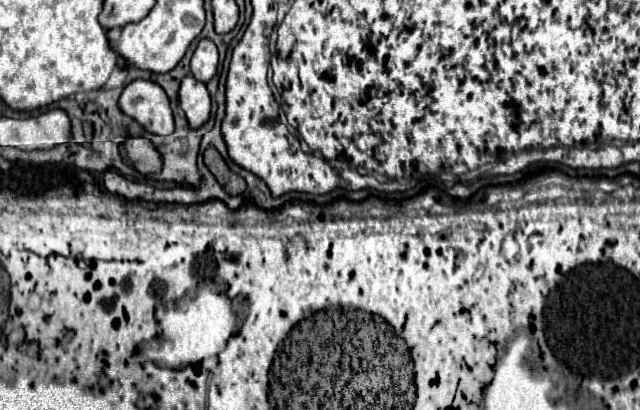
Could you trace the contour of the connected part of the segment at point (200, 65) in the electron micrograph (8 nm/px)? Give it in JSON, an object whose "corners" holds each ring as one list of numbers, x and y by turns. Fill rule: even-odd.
{"corners":[[204,38,198,42,194,56,192,56,192,62,190,62,190,68,192,68,192,76,204,84,216,74,218,50,216,50,212,40]]}

